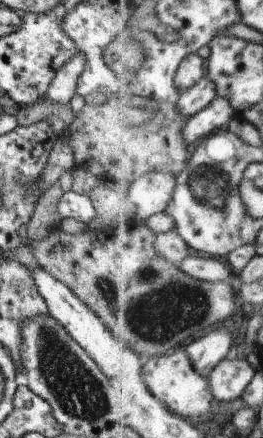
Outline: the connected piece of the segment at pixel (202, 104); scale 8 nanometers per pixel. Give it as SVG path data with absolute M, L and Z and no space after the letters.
M206 76L194 88L187 90L181 96L177 107L186 119L190 119L208 109L218 97L216 83Z

